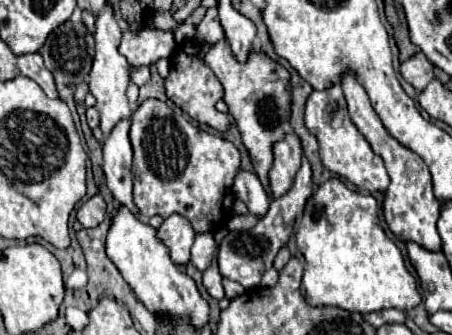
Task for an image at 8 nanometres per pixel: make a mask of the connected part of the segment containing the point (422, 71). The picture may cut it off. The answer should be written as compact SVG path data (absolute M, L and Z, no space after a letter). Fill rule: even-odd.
M419 51L413 57L409 57L407 61L401 63L401 75L407 83L411 83L417 91L421 91L435 75L433 75L433 65L431 61Z

